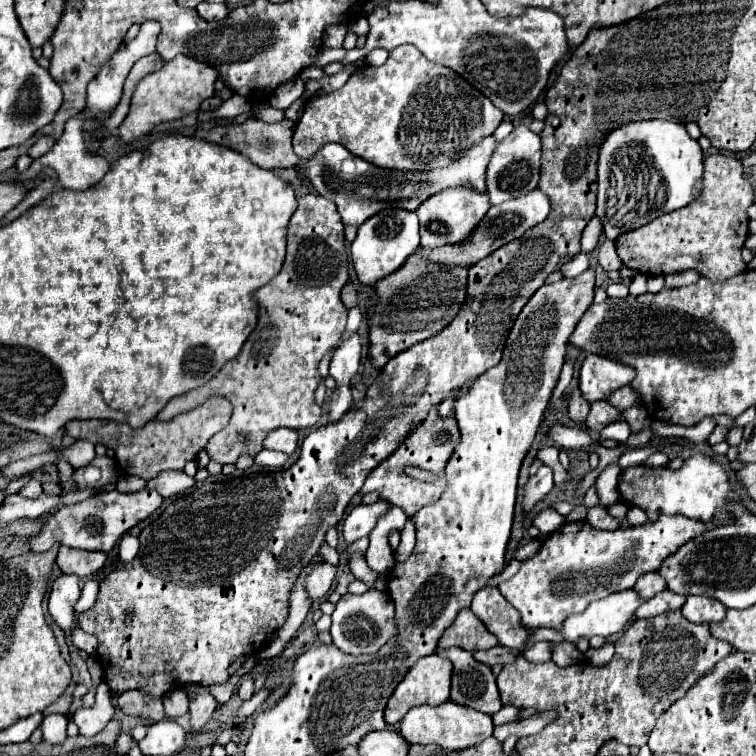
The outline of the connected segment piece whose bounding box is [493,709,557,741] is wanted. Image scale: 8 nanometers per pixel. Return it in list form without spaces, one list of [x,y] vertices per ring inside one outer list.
[[[555,709],[543,711],[539,715],[533,715],[529,719],[523,721],[515,721],[515,723],[507,723],[507,725],[499,725],[495,727],[495,737],[499,737],[499,741],[505,741],[509,735],[517,735],[517,737],[525,737],[525,735],[535,735],[539,733],[545,725],[549,725],[549,721],[553,721],[557,717]]]

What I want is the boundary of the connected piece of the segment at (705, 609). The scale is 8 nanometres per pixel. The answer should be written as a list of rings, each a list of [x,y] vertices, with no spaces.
[[[691,595],[687,597],[681,611],[685,619],[689,619],[691,623],[717,623],[717,621],[723,621],[727,607],[715,599]]]

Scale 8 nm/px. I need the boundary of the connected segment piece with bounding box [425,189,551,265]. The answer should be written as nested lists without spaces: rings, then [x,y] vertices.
[[[535,189],[523,197],[499,203],[499,205],[491,205],[489,213],[485,215],[485,219],[481,221],[481,225],[475,229],[475,233],[471,235],[471,239],[465,245],[457,245],[457,247],[441,247],[441,249],[425,249],[427,259],[437,261],[437,263],[449,263],[449,265],[475,265],[477,261],[485,259],[487,255],[491,255],[493,251],[497,251],[501,245],[507,245],[513,239],[519,239],[527,229],[535,227],[537,223],[545,221],[549,215],[549,197]]]

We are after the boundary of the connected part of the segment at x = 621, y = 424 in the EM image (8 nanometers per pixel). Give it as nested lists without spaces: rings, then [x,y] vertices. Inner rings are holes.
[[[623,417],[615,419],[611,425],[607,425],[601,433],[599,433],[599,443],[605,441],[605,439],[613,439],[617,443],[625,443],[627,437],[631,435],[630,426],[627,425],[627,421]]]

